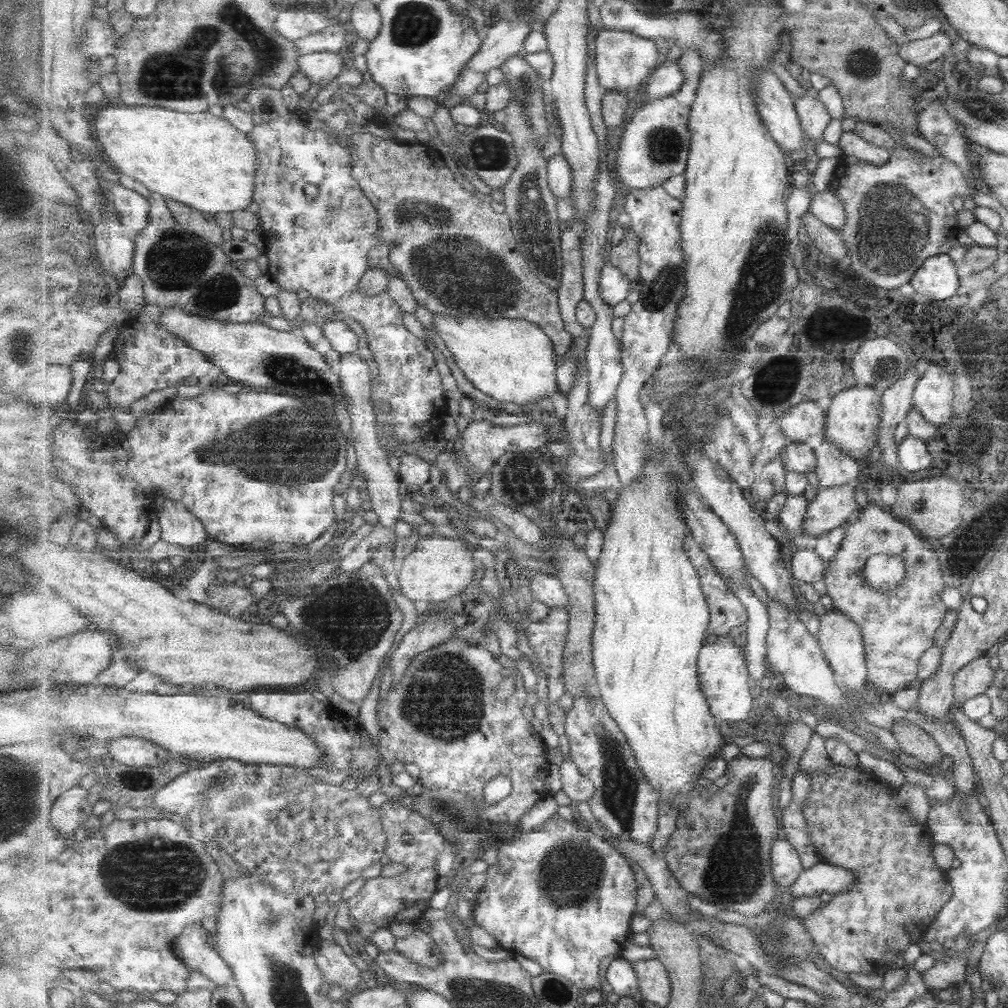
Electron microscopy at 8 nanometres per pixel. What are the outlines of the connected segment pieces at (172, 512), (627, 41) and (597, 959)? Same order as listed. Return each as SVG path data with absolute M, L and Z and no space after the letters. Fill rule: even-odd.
M165 499L162 510L156 515L164 542L196 550L209 539L205 524L183 502Z
M605 30L595 33L594 59L597 74L603 88L608 90L602 98L602 115L609 128L626 124L627 108L632 108L635 88L651 77L659 64L659 50L654 40L621 30Z
M555 813L540 830L508 837L497 845L498 861L485 871L485 884L475 900L476 924L491 934L500 947L535 960L545 971L568 978L581 990L601 990L599 966L603 958L619 954L629 940L640 889L629 860L595 833Z

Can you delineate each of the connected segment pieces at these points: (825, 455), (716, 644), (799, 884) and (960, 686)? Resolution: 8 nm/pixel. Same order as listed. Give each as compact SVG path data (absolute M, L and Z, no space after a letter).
M824 439L822 443L814 450L817 457L816 473L820 482L820 487L831 488L835 486L843 486L856 482L861 466L857 462L857 458L851 458L840 451L838 446Z
M718 636L713 643L703 645L698 657L701 688L705 692L711 707L713 717L719 721L726 721L728 725L745 729L752 724L751 710L755 710L753 703L752 685L748 663L741 653L741 647L735 646L733 639Z
M819 862L804 870L789 888L794 899L817 897L823 892L834 896L850 889L855 881L855 875L850 870Z
M982 655L969 661L954 676L953 698L957 704L977 694L982 694L991 685L993 669L987 665L988 658Z

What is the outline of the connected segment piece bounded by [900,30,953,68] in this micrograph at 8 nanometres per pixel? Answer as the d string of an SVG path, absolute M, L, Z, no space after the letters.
M942 30L933 34L931 38L907 42L900 47L900 55L909 64L915 64L921 68L950 52L953 52L952 40Z

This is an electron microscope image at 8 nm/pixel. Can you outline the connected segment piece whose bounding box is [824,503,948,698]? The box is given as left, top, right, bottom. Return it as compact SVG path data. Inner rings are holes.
M870 503L860 510L858 519L849 524L841 548L826 566L824 580L833 606L861 627L867 652L867 680L873 691L891 698L898 690L918 685L921 657L935 645L937 629L948 612L941 604L944 587L941 562L925 537L891 510L885 512L881 506ZM876 554L904 557L906 579L894 591L874 589L864 577L869 557Z

